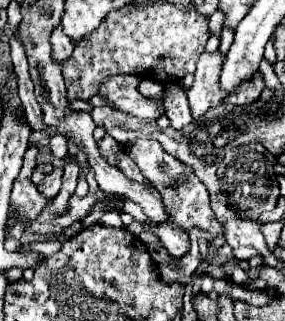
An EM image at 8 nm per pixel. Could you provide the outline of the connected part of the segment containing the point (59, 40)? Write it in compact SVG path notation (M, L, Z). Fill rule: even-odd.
M57 26L57 28L51 32L51 46L53 46L53 62L57 62L57 64L61 64L61 66L63 66L65 60L71 58L73 48L75 48L73 42L63 34L63 28L61 28L61 26Z

